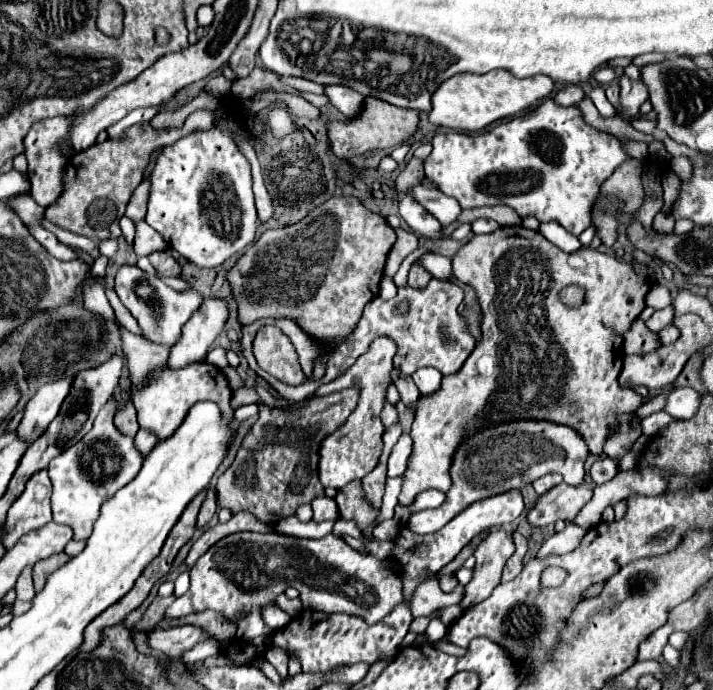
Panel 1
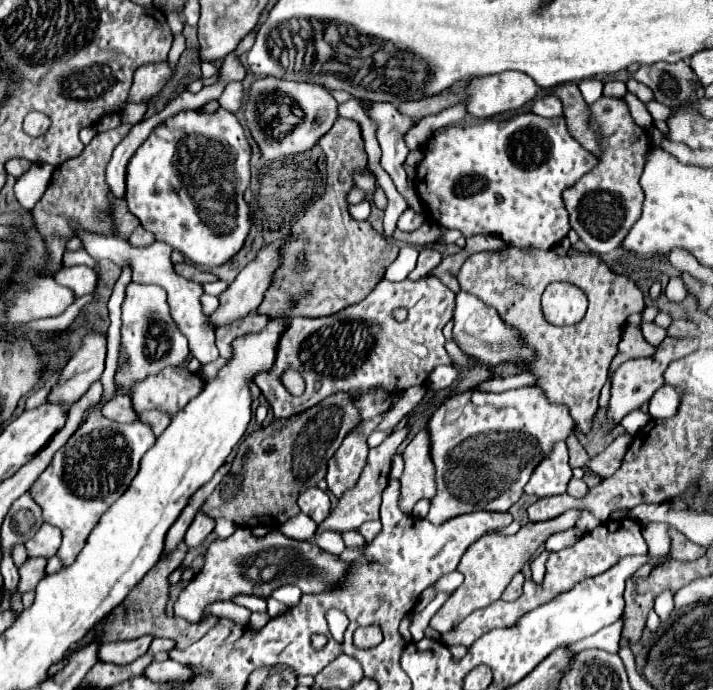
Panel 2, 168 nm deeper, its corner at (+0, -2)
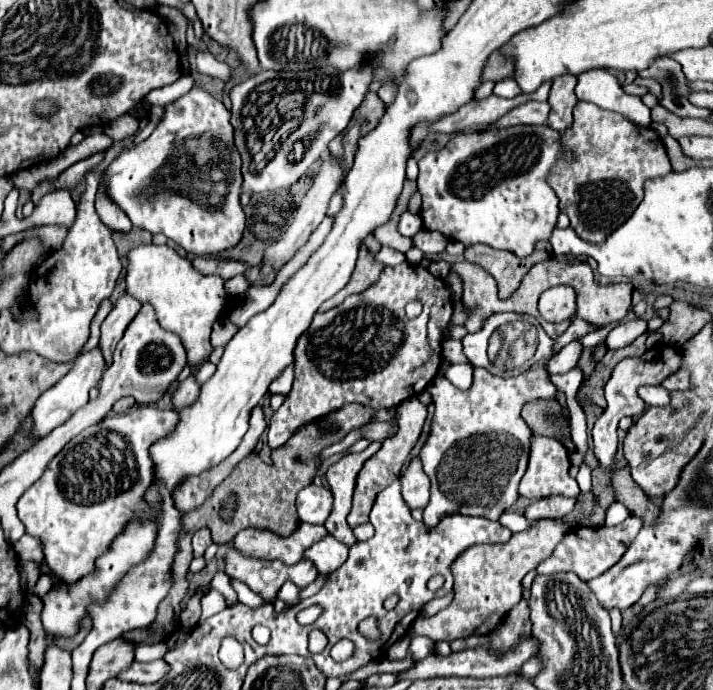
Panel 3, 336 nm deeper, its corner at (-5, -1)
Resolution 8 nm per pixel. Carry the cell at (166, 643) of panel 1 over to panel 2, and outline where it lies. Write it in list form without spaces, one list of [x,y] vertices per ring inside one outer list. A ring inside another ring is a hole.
[[[141,636],[129,642],[103,642],[99,646],[99,658],[103,662],[115,662],[115,664],[129,664],[143,656],[151,644],[153,636]]]

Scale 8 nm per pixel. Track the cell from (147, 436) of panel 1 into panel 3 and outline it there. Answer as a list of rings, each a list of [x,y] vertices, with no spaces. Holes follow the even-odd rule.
[[[198,365],[196,367],[192,367],[192,375],[186,379],[186,381],[182,381],[180,383],[180,387],[178,387],[178,391],[174,393],[174,407],[188,407],[188,405],[192,405],[196,399],[198,399],[198,395],[200,395],[200,383],[196,381],[196,371],[198,371]]]

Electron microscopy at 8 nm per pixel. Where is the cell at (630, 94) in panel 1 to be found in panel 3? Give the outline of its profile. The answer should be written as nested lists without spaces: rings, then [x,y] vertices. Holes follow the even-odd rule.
[[[580,101],[574,107],[574,121],[568,129],[560,131],[560,143],[562,155],[548,175],[548,185],[556,191],[560,199],[560,211],[568,215],[570,227],[582,239],[588,239],[592,243],[602,243],[606,235],[614,231],[614,227],[620,227],[620,223],[624,223],[628,215],[632,215],[636,205],[642,201],[642,187],[646,179],[662,177],[670,171],[670,161],[658,133],[648,127],[636,127],[634,123],[628,123],[628,119],[624,119],[622,115],[604,111],[594,103]]]

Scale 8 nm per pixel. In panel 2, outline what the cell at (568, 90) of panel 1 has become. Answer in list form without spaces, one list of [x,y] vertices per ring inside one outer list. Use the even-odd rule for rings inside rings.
[[[545,96],[545,98],[537,98],[533,102],[533,108],[531,108],[535,114],[543,116],[543,118],[557,118],[557,116],[563,116],[563,104],[557,96]]]

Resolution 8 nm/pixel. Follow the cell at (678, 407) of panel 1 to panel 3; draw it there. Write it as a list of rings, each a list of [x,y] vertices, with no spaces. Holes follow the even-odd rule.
[[[644,385],[644,387],[640,387],[638,389],[638,395],[640,395],[640,399],[650,407],[650,405],[666,405],[668,403],[668,399],[670,399],[670,393],[668,391],[664,391],[664,387],[660,387],[660,385],[654,385],[654,387],[650,387],[650,385]]]

